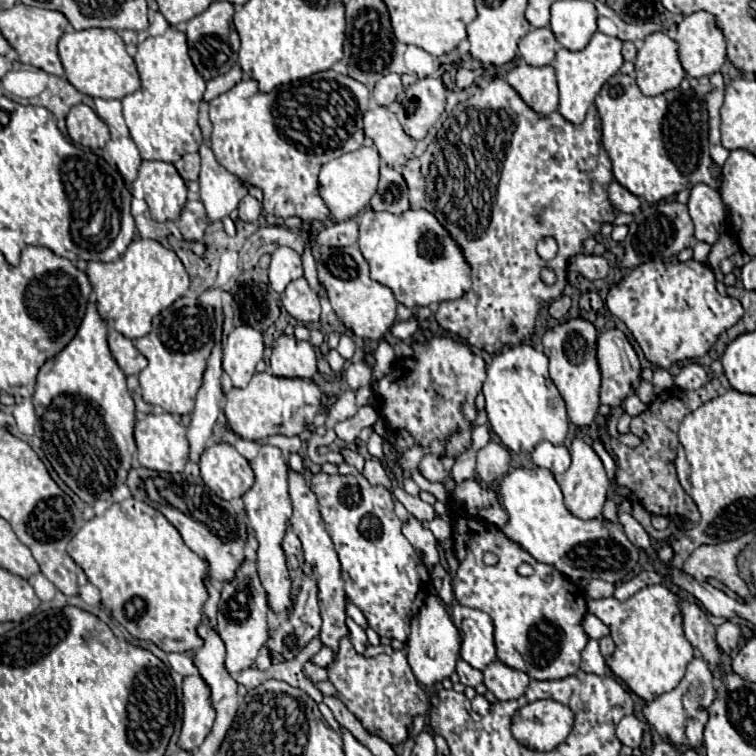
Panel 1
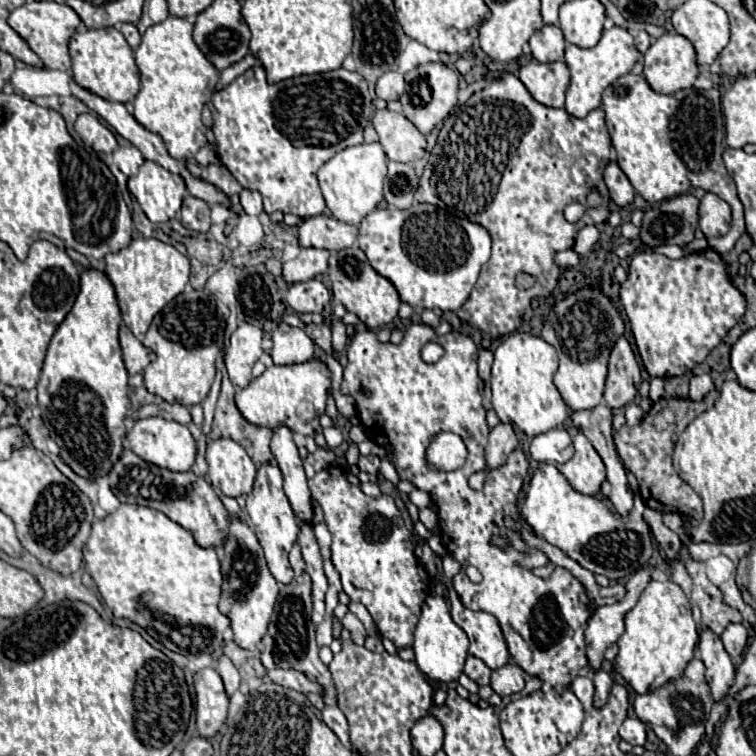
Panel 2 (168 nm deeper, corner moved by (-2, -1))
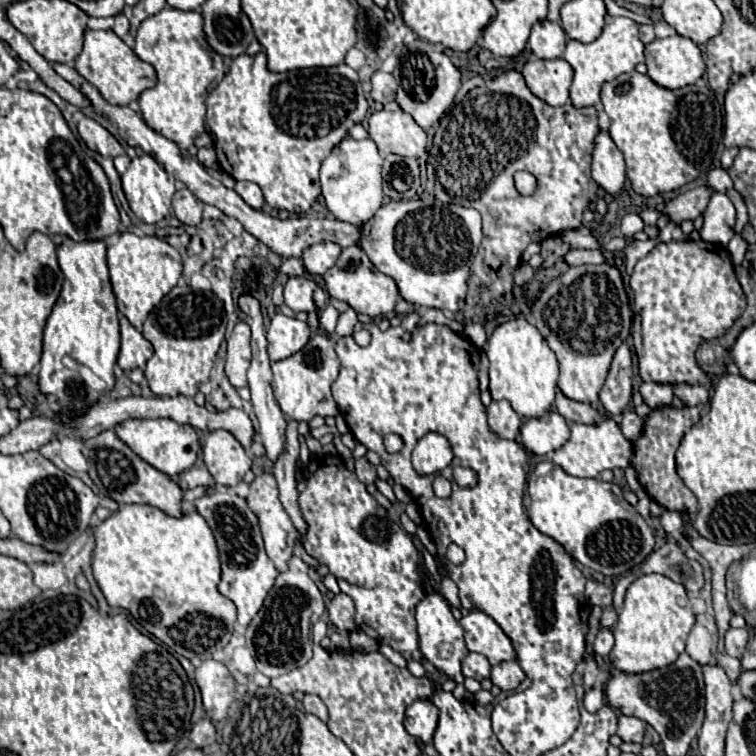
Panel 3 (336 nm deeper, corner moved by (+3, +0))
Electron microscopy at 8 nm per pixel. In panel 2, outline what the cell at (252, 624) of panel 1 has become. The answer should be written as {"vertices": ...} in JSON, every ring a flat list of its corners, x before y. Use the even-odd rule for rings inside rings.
{"vertices":[[233,518,225,546,219,550,219,560,223,572,223,594,219,600,219,610,231,620,235,644,243,650,257,650,257,642,261,642,267,632,267,624,279,594,279,584,271,576,257,536,247,526,247,522]]}

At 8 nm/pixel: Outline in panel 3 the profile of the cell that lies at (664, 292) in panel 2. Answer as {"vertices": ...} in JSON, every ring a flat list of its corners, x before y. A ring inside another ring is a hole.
{"vertices":[[706,241,658,243,636,263,630,287,634,291,632,309,642,335,642,341,636,343,642,381,690,383,710,389,712,379,700,369,694,353,702,341,722,337,746,307,728,249]]}

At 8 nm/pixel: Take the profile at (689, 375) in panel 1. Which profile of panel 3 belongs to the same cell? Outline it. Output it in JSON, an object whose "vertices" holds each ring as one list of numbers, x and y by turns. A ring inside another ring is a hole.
{"vertices":[[674,385,674,395,688,407,694,407,698,403,708,403,708,389,706,387]]}

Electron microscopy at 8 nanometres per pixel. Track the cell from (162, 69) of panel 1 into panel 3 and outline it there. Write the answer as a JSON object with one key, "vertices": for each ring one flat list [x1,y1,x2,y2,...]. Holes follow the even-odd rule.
{"vertices":[[164,7,160,13,146,17,136,33,136,45,134,53,142,59,154,65,158,83,154,89,146,89,138,103,142,109,142,117,148,127,152,127,156,133,164,135,166,139,174,141,180,149,188,149,198,135,204,133,204,117,206,117,206,105,204,99,208,95,208,87,212,85,216,73,214,73,214,51,210,51,210,45,206,43,206,33,202,31,202,15,198,11,180,11,172,7]]}

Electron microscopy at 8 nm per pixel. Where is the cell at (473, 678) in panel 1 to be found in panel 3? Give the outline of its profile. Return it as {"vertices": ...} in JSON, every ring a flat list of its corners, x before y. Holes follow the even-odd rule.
{"vertices":[[468,653,462,661,462,675,464,677,472,677,476,681,482,681,486,677,490,677,490,663,484,655,480,653]]}

